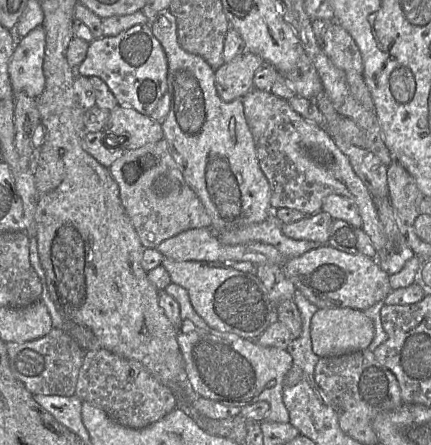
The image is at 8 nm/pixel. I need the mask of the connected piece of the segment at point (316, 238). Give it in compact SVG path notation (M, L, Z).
M319 211L312 215L306 215L303 219L283 223L281 226L282 233L294 240L307 240L319 243L327 243L333 218Z

